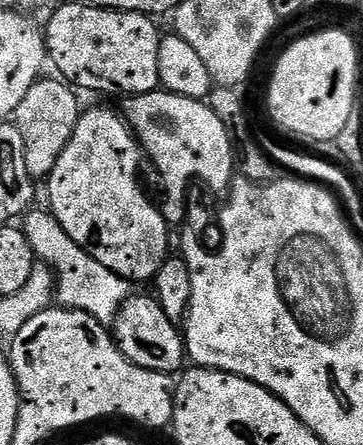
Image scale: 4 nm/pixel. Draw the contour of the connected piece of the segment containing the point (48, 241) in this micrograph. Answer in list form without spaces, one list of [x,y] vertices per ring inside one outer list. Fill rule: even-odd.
[[[29,212],[23,218],[22,228],[26,239],[30,239],[30,247],[36,252],[37,258],[47,265],[55,276],[55,300],[65,309],[86,311],[86,315],[98,319],[104,326],[111,326],[130,296],[130,282],[92,258],[62,229],[51,212],[36,212]]]

